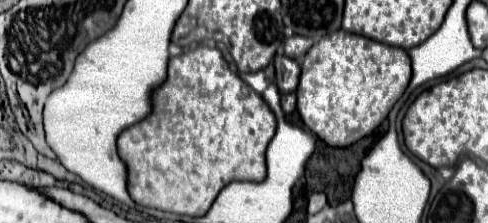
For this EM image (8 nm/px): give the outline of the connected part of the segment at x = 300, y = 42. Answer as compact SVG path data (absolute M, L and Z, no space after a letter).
M291 36L285 40L285 54L291 58L291 60L297 60L301 62L305 52L313 46L313 40L309 40L307 36Z

